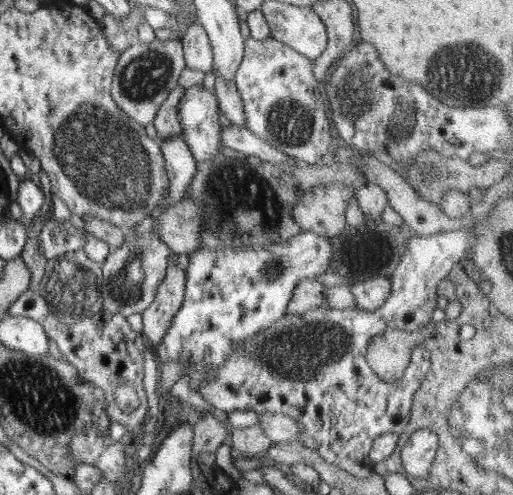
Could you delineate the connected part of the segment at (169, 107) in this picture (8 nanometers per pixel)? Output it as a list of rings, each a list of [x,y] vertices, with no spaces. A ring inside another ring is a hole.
[[[177,85],[169,92],[167,99],[161,104],[153,121],[157,130],[156,140],[158,142],[182,134],[181,122],[179,122],[179,114],[177,114],[177,105],[179,105],[183,95],[185,95],[185,88]]]

